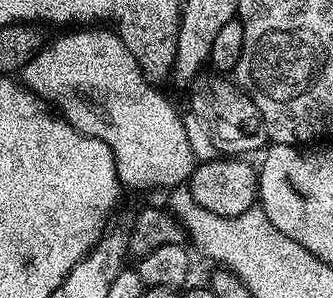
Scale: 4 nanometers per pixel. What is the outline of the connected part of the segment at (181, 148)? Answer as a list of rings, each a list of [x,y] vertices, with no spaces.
[[[76,28],[73,34],[64,34],[57,42],[49,41],[24,65],[23,85],[33,94],[43,98],[62,115],[81,134],[102,140],[110,148],[116,161],[116,171],[123,187],[133,186],[140,190],[143,186],[177,187],[187,183],[198,165],[198,158],[192,155],[192,142],[188,130],[176,110],[156,91],[157,87],[149,82],[138,60],[126,48],[119,33],[108,28]]]

